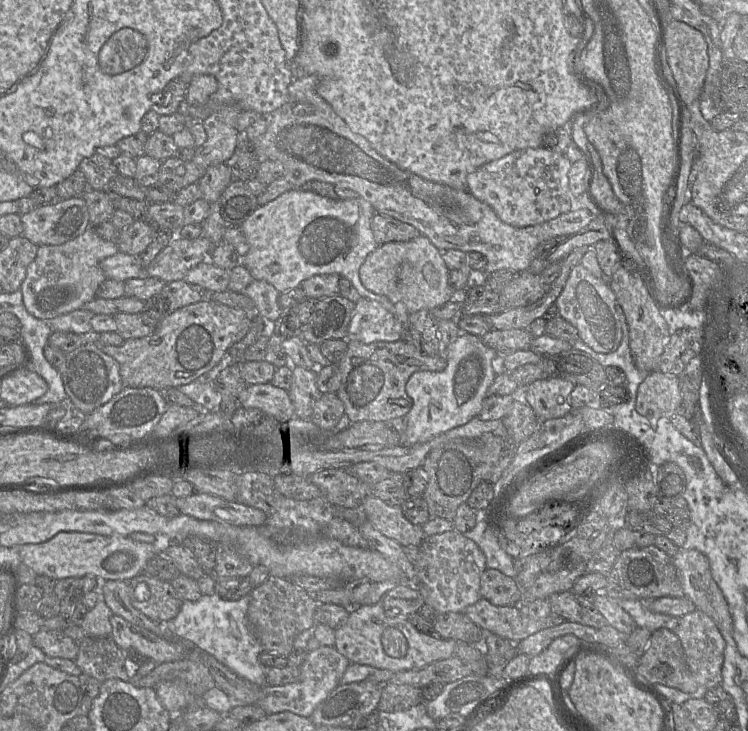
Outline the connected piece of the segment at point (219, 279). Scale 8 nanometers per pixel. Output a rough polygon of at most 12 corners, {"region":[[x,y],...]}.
{"region":[[209,258],[184,281],[204,292],[228,290],[230,272]]}

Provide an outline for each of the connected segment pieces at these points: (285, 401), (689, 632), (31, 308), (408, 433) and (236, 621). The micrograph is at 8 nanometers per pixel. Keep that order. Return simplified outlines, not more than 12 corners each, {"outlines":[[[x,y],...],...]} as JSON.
{"outlines":[[[271,383],[247,386],[239,407],[281,425],[295,417],[289,392]],[[695,609],[674,633],[698,685],[721,685],[725,641]],[[91,226],[38,246],[20,287],[46,322],[82,308],[117,252]],[[464,332],[410,376],[401,446],[477,417],[503,360]],[[250,593],[202,595],[165,623],[240,677],[263,687],[263,649]]]}

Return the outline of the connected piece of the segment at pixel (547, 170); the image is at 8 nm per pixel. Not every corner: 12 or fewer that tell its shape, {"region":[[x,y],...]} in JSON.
{"region":[[540,146],[467,176],[467,191],[523,228],[575,207],[571,161]]}

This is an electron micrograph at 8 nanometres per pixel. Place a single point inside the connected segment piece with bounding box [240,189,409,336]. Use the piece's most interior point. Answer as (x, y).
(300, 234)

